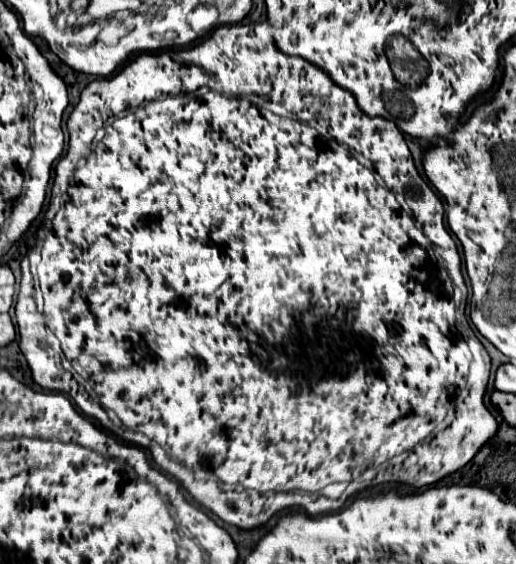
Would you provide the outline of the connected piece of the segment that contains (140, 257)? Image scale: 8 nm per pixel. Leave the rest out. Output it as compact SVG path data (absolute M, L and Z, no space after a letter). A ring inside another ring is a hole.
M249 23L249 24L244 24L244 25L232 25L232 27L230 27L230 25L222 25L222 27L216 27L216 29L214 29L214 31L212 31L212 35L210 35L210 37L206 37L206 39L204 39L204 41L200 41L200 43L198 43L198 45L194 45L194 47L186 47L186 49L170 49L170 51L158 51L158 53L140 53L140 55L138 55L138 57L136 57L136 59L134 59L134 61L130 61L130 63L128 63L128 65L124 65L124 67L122 67L122 69L120 69L120 71L118 71L118 73L114 73L114 75L112 75L112 77L106 77L106 79L94 79L94 81L92 81L92 83L88 83L88 85L86 85L86 89L84 89L84 91L82 91L82 95L80 95L80 101L78 101L78 105L76 105L76 107L74 107L74 109L73 109L73 110L72 110L72 112L71 112L71 114L70 114L70 116L69 116L69 118L68 118L68 120L67 120L67 127L68 127L68 133L69 133L69 139L70 139L70 141L68 141L68 153L66 153L66 155L64 155L64 157L62 157L62 159L60 159L60 161L58 161L58 163L57 163L57 164L56 164L56 179L54 179L54 181L56 181L56 183L54 183L54 185L56 185L56 189L54 189L54 193L56 193L56 195L62 195L62 199L64 199L64 201L62 201L62 207L60 207L60 211L58 211L58 213L56 213L56 217L54 217L54 221L52 221L52 231L50 231L50 233L48 233L48 237L46 237L46 239L48 239L48 241L46 241L46 243L44 243L44 247L42 247L42 261L40 261L40 263L38 263L38 273L37 273L37 269L36 269L36 275L34 275L34 274L33 274L33 273L32 273L32 272L31 272L31 271L30 271L30 264L29 264L29 260L28 260L28 258L27 258L27 256L25 256L25 257L24 257L24 258L23 258L23 259L22 259L22 260L21 260L21 263L20 263L20 267L21 267L21 279L22 279L22 280L21 280L21 281L20 281L20 291L18 291L18 301L16 301L16 319L18 319L18 321L16 321L16 323L18 323L18 347L20 347L20 351L22 351L22 355L24 355L24 357L26 357L26 363L28 363L28 369L30 369L30 373L32 373L32 379L34 379L34 383L38 383L38 385L40 385L40 387L44 387L44 389L48 389L48 391L58 391L58 393L66 393L66 395L70 395L70 397L72 397L72 399L74 399L74 403L76 403L76 405L78 405L78 407L80 407L80 409L82 409L82 411L84 411L84 413L86 413L86 415L88 415L88 417L94 417L94 419L98 419L98 421L100 421L100 423L101 423L101 424L100 424L100 426L101 426L101 427L103 427L103 428L104 428L104 429L108 429L108 431L111 431L111 433L113 433L113 434L114 434L114 435L118 435L118 437L120 437L120 439L122 439L122 441L132 441L132 443L134 443L134 445L138 445L138 447L146 447L146 449L148 449L148 451L150 451L150 455L152 455L152 461L154 461L154 463L156 463L156 465L158 465L158 467L160 467L160 469L162 469L162 471L166 471L166 473L168 473L168 475L172 475L172 477L174 477L174 479L176 479L176 481L178 481L178 483L180 483L180 485L182 485L182 487L184 487L184 489L186 489L186 491L188 491L188 493L190 493L190 495L192 495L192 497L194 497L194 499L196 499L196 501L198 501L198 503L200 503L200 505L202 505L202 507L206 507L206 509L208 509L208 511L212 511L212 513L214 513L214 515L216 515L216 517L220 517L220 519L222 519L222 521L224 521L224 523L230 523L230 525L236 525L236 527L240 527L240 529L252 529L252 527L258 527L258 525L264 525L264 523L266 523L266 521L268 521L268 519L270 519L270 517L272 517L272 515L274 515L274 513L278 513L278 511L282 511L282 509L286 509L286 507L304 507L304 509L306 509L306 511L308 511L308 513L310 513L310 515L318 515L318 513L326 513L326 511L338 511L338 509L340 509L340 507L342 507L342 505L344 505L344 501L346 501L346 499L348 499L348 497L350 497L350 495L352 495L352 493L358 493L358 491L346 491L346 489L347 489L347 487L348 487L348 486L349 486L349 485L351 485L351 484L353 484L353 483L354 483L354 485L356 485L356 487L359 487L359 490L361 490L361 492L363 492L363 491L365 491L365 490L367 490L367 489L370 489L370 488L373 488L373 487L371 487L371 486L370 486L370 485L371 485L371 483L374 483L374 485L380 485L380 483L404 483L404 485L412 485L412 487L426 487L426 485L434 485L434 483L436 483L436 481L440 481L440 479L442 479L442 477L446 477L446 475L450 475L450 473L454 473L454 471L458 471L458 469L462 469L462 467L464 467L464 465L466 465L466 463L468 463L468 461L470 461L470 459L472 459L472 457L474 457L474 455L476 455L476 453L478 453L478 449L480 449L480 447L482 447L482 445L484 445L484 443L486 443L486 441L488 441L488 439L490 439L490 437L494 437L494 435L496 435L496 429L498 429L498 423L496 423L496 419L494 419L494 417L492 417L492 415L490 415L490 411L488 411L488 409L486 409L486 407L484 407L484 401L482 401L482 397L484 397L484 391L486 391L486 383L488 383L488 373L484 373L484 375L480 375L480 377L476 377L476 379L474 379L474 381L468 381L468 395L466 395L466 397L465 397L465 398L462 398L462 397L458 397L458 395L457 395L457 391L458 391L458 389L460 389L460 387L464 387L464 383L466 383L466 377L468 377L468 367L470 367L470 363L472 363L472 353L470 353L470 351L468 351L468 345L466 345L466 343L464 343L464 341L460 341L460 339L458 339L458 327L456 327L456 305L454 305L454 301L452 301L452 289L450 289L450 287L452 287L452 283L450 283L450 279L452 279L452 281L454 281L454 285L456 285L456 287L458 287L458 289L460 289L460 291L462 291L462 303L464 303L464 299L466 299L466 285L464 285L464 279L462 279L462 273L460 273L460 255L458 255L458 249L456 249L456 243L454 243L454 239L452 239L452 235L450 235L450 233L448 233L448 231L446 231L446 227L444 227L444 205L442 205L442 201L440 201L440 199L438 199L438 197L436 197L436 193L434 193L434 191L432 191L432 189L430 189L430 187L428 187L428 183L426 183L426 181L424 181L424 179L422 179L422 177L420 177L420 175L418 175L418 171L416 171L416 167L414 167L414 161L412 161L412 155L410 155L410 151L408 151L408 145L406 145L406 141L404 141L404 137L402 137L402 133L400 133L400 131L398 131L398 127L396 127L396 123L394 123L394 121L390 121L390 119L382 119L382 117L368 117L368 115L366 115L366 113L364 113L364 111L360 111L360 109L356 109L356 113L354 113L354 117L352 117L352 119L348 119L348 115L350 115L350 113L352 113L352 111L354 111L354 105L356 105L356 107L358 107L358 103L356 103L356 99L354 99L354 95L352 95L352 93L350 93L350 91L346 91L346 89L342 89L342 87L338 87L338 85L336 85L336 83L334 83L334 81L332 81L332 79L330 79L330 77L326 77L326 75L324 75L324 71L322 71L322 69L320 69L320 67L316 67L316 65L312 65L312 63L310 63L310 61L306 61L306 59L302 59L302 57L292 57L292 55L284 55L284 53L282 53L282 51L278 51L278 47L276 47L276 43L274 43L274 37L272 37L272 27L271 27L271 26L270 26L270 25L268 25L268 23ZM326 103L332 103L332 105L334 105L334 103L336 103L336 105L338 105L338 107L336 107L336 109L338 109L338 111L336 111L336 109L330 109L330 105L328 105L328 107L326 107ZM332 139L334 139L334 143L342 143L342 145L346 145L346 147L350 147L350 149L354 149L354 151L358 151L358 153L362 153L362 155L364 155L364 157L366 157L366 159L368 159L368 161L370 161L370 163L372 163L372 167L374 167L374 171L378 171L378 175L380 175L380 177L382 177L382 179L384 179L384 183L386 183L386 187L390 187L390 191L388 191L388 189L386 189L386 187L380 187L380 185L378 185L378 183L376 183L376 179L374 179L374 173L372 173L372 171L370 171L370 169L368 169L368 167L364 167L364 165L360 165L360 163L358 163L358 161L356 161L356 159L354 159L354 157L350 157L350 151L334 151L334 149L332 149ZM392 191L394 191L394 193L400 193L400 195L404 195L404 199L406 199L406 203L408 203L408 207L410 207L410 211L412 211L412 217L414 217L414 219L412 219L412 217L410 217L410 215L408 215L408 213L404 213L404 211L402 211L402 209L400 209L400 205L398 205L398 203L396 203L396 199L394 199L394 193L392 193ZM433 245L436 245L436 247L438 247L438 249L440 249L440 255L442 255L442 261L444 261L444 267L446 267L446 271L448 271L448 275L450 275L450 279L448 279L448 275L446 275L446 271L444 271L444 269L440 269L440 267L438 267L438 261L436 261L436 255L434 255L434 249L433 249ZM48 299L62 299L62 303L56 303L56 305L58 305L58 307L56 307L56 305L54 305L54 307L50 307L50 311L46 311L46 313L42 313L42 311L43 311L43 306L44 306L44 305L48 305ZM278 399L280 399L280 401L282 401L282 405L284 405L284 409L278 409ZM452 406L454 406L454 411L455 411L455 413L454 413L454 419L452 419L452 422L451 422L451 424L449 424L449 425L447 425L447 423L446 423L446 422L444 422L444 419L445 419L445 417L446 417L446 415L447 415L447 414L448 414L448 411L449 411L449 409L450 409L450 407L452 407ZM385 463L388 463L388 464L390 464L390 467L386 467L386 468L385 468L385 469L386 469L386 471L384 471L384 472L386 472L386 473L379 473L379 469L380 469L380 467L381 467L381 466L382 466L382 465L384 465L384 464L385 464Z

